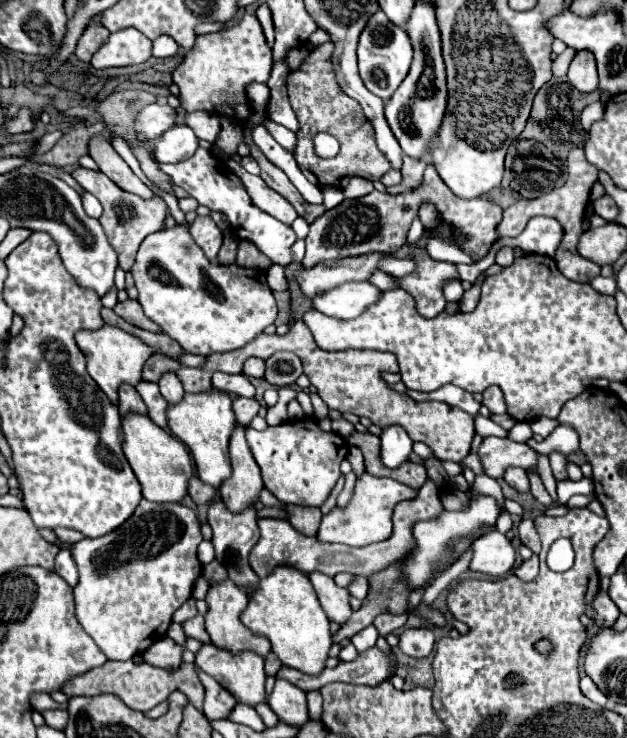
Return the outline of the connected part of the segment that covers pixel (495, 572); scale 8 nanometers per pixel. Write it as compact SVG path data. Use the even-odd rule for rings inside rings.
M498 530L488 532L474 540L472 544L474 556L470 562L470 570L492 576L492 578L502 578L516 560L516 550L512 542L500 534Z

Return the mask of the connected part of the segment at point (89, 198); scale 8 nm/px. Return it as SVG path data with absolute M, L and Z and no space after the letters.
M82 192L80 194L80 198L82 198L82 204L84 204L84 210L88 212L88 216L96 216L96 218L100 218L100 214L102 214L102 204L98 202L98 198L94 198L90 192Z

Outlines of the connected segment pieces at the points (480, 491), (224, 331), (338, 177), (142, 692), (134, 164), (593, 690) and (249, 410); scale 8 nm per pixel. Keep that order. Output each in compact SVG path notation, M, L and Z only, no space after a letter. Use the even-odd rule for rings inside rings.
M476 476L474 484L470 484L468 492L466 492L470 498L478 498L478 496L492 496L500 506L504 502L504 496L502 496L502 490L500 490L500 484L490 478L490 476Z
M176 224L174 228L148 234L140 244L136 262L130 272L134 274L138 302L142 304L144 314L190 354L210 356L212 352L242 348L276 320L276 300L266 282L266 270L250 270L238 264L224 266L210 262L202 248L192 240L190 224Z
M326 42L312 50L300 70L292 70L288 74L288 96L300 122L294 158L302 170L310 170L316 174L320 186L340 186L342 178L348 180L352 176L362 176L376 182L392 168L390 160L380 152L374 128L364 116L360 104L342 92L332 68L332 52L334 44ZM320 132L332 134L340 142L338 156L324 160L314 152L314 136Z
M132 660L128 662L106 662L100 668L92 668L92 672L86 672L84 676L76 676L74 684L72 680L68 682L68 688L64 688L64 694L70 696L96 696L96 694L104 694L104 692L112 692L116 696L120 696L130 708L136 710L152 710L154 706L158 706L160 702L164 702L168 698L170 692L174 690L182 690L188 700L202 710L202 700L204 700L204 688L196 676L196 666L194 664L182 664L178 670L174 672L166 672L160 668L154 668L150 664L134 664Z
M112 133L112 143L113 147L122 156L124 161L130 166L132 171L145 183L152 188L152 184L150 184L150 180L146 178L145 174L142 172L140 168L140 164L136 157L132 154L128 144L117 134Z
M582 676L580 688L582 688L582 692L584 692L592 702L596 702L596 704L600 704L600 706L604 706L604 704L608 702L608 698L598 690L598 686L596 686L588 676Z
M234 398L234 412L240 426L248 426L252 418L258 414L260 404L254 398Z

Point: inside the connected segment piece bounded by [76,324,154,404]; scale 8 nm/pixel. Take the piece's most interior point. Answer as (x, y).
(114, 357)

